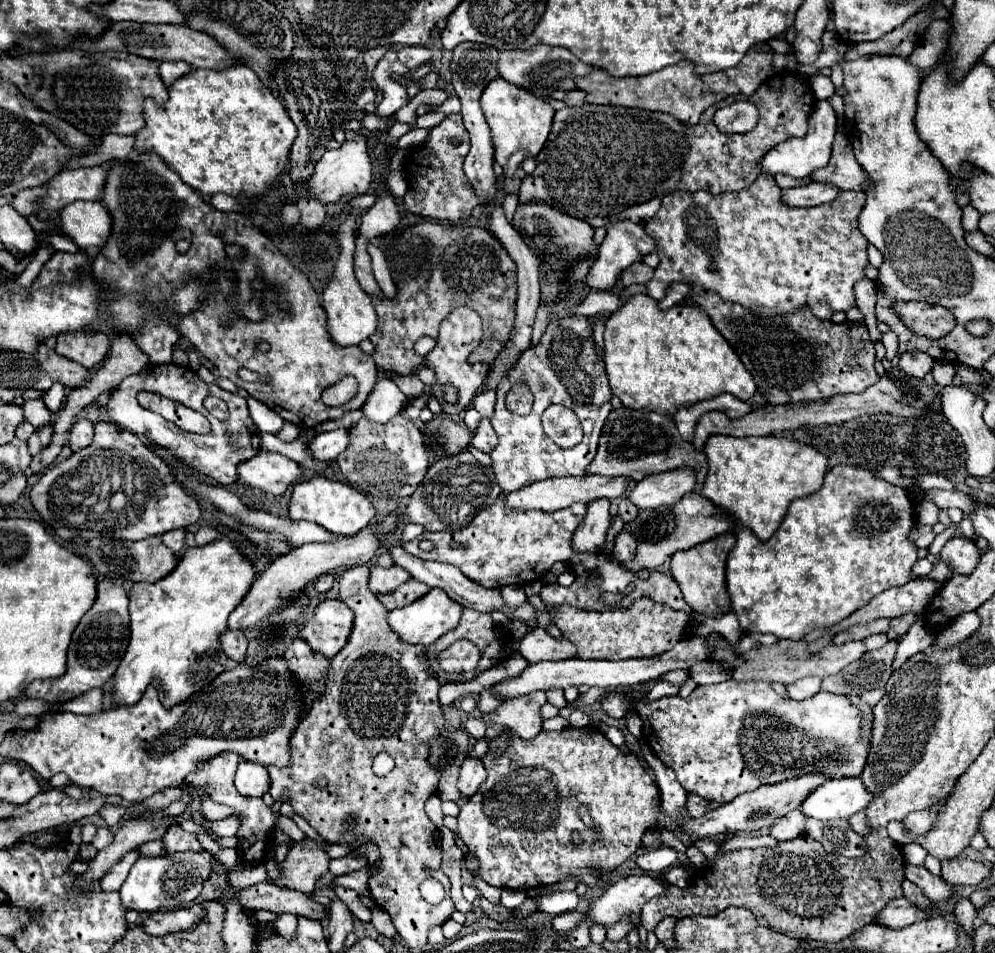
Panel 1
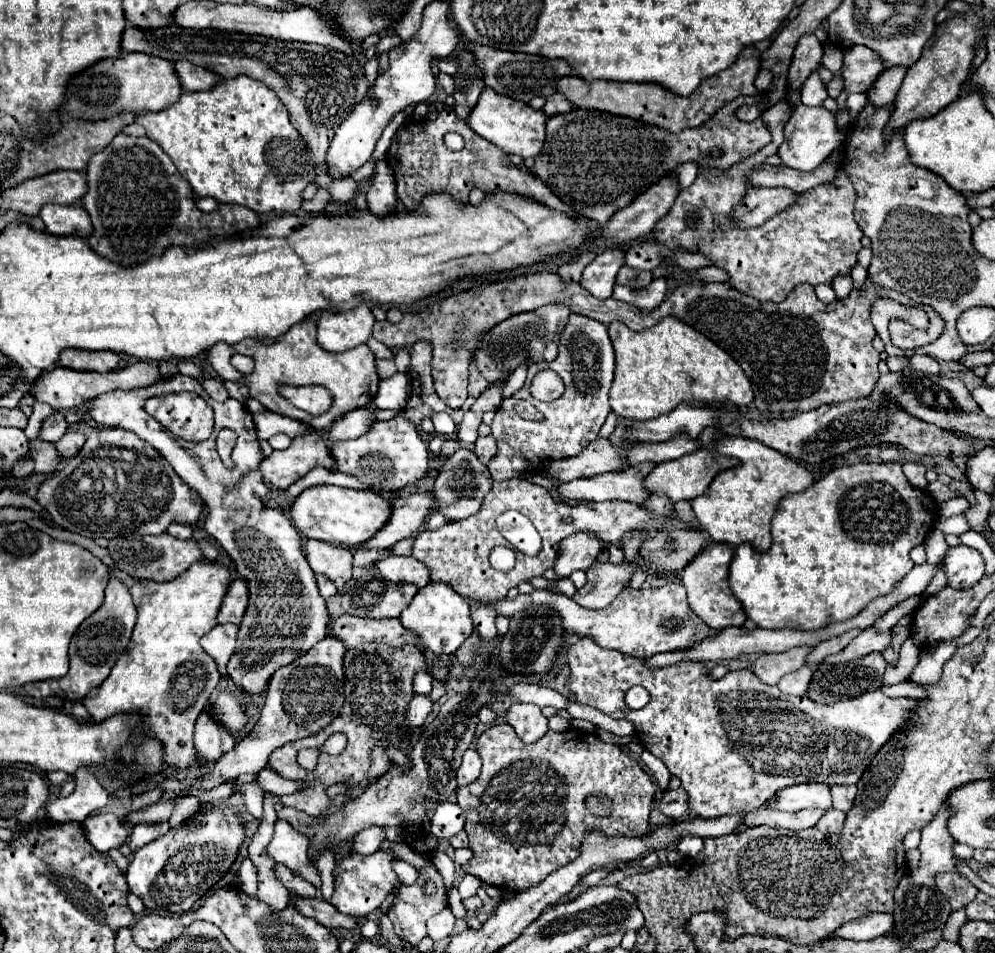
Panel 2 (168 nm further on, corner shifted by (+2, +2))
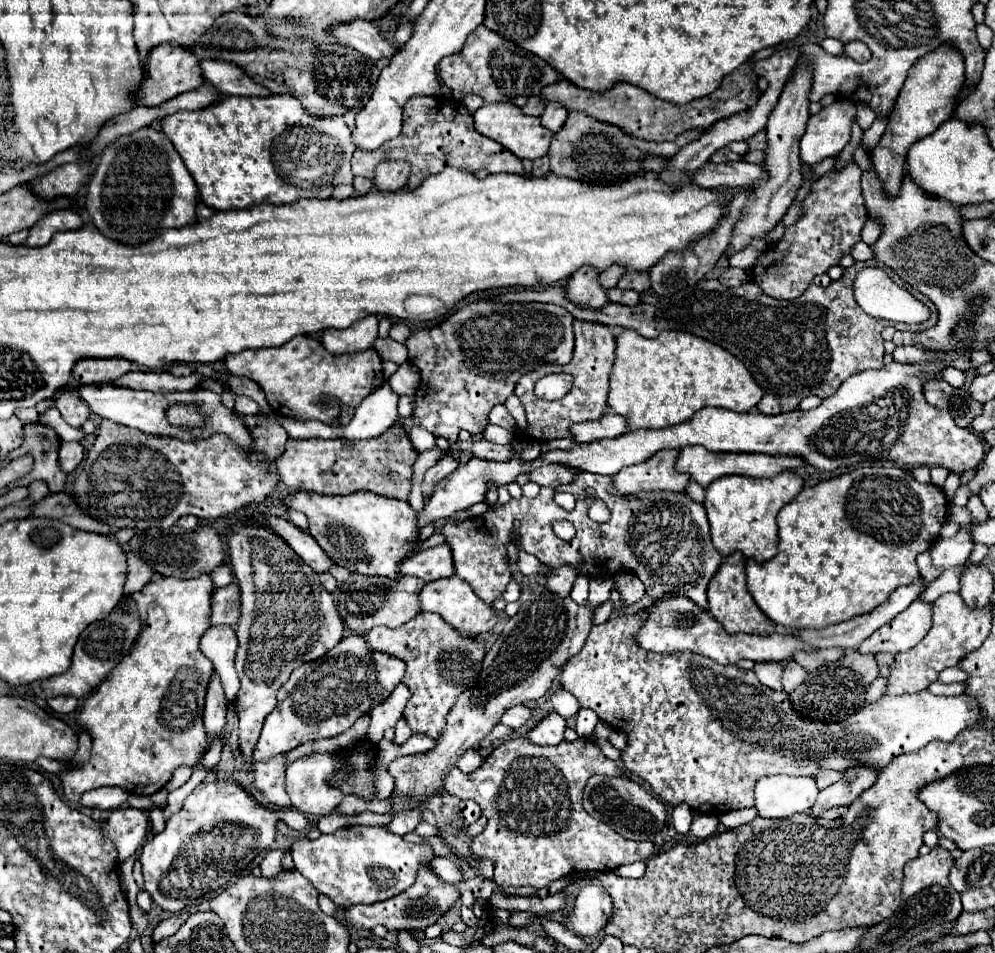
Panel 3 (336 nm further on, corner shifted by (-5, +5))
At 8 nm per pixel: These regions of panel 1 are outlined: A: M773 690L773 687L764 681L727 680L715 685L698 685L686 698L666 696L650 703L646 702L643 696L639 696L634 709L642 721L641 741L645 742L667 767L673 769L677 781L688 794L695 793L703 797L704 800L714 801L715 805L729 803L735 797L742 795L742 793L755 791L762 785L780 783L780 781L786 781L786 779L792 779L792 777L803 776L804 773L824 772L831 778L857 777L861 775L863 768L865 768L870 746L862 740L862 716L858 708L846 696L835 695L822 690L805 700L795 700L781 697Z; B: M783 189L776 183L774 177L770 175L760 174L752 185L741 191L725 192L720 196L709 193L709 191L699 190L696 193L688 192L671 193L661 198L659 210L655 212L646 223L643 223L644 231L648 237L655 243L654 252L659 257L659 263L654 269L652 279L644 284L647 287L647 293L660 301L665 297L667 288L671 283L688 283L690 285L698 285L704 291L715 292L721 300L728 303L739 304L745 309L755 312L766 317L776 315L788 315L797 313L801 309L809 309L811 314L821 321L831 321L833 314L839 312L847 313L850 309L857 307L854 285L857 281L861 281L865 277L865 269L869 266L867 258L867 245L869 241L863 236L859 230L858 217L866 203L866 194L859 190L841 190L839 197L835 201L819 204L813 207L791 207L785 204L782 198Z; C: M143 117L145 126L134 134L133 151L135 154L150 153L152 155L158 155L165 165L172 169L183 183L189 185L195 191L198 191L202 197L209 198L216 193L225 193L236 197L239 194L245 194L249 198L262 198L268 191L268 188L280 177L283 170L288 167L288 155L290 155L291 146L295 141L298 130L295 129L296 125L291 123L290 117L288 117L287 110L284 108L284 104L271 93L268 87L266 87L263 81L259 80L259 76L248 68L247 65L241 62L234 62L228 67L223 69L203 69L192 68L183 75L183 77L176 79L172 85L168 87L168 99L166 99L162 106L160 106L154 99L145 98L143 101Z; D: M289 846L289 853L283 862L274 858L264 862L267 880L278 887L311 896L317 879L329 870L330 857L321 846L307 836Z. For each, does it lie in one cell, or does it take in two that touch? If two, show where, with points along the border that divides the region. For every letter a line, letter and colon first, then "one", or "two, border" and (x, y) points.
A: one
B: one
C: one
D: one

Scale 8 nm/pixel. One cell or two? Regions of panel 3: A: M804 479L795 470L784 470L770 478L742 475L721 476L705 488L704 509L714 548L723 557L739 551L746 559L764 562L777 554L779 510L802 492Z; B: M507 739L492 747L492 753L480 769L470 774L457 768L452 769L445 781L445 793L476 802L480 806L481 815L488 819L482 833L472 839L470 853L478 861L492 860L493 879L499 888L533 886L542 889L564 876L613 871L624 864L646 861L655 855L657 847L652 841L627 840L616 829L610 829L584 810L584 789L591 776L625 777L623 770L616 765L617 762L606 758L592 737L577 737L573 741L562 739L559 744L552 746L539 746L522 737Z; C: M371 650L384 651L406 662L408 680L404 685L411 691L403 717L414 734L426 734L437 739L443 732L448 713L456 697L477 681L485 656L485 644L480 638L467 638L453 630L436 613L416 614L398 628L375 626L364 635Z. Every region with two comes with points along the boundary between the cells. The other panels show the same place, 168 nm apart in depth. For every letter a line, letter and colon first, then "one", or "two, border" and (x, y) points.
A: one
B: one
C: one

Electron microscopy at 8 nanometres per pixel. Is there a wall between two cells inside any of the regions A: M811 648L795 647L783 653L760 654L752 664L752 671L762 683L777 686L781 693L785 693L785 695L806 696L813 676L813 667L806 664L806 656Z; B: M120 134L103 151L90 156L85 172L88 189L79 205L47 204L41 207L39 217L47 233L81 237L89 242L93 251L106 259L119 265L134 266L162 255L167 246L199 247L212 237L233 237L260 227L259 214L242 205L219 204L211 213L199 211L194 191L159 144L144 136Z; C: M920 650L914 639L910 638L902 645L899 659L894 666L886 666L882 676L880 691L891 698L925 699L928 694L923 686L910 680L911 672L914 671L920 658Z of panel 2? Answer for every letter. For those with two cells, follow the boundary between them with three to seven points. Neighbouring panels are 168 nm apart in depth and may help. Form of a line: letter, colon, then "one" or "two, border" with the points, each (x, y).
A: two, border (805, 664), (791, 672), (787, 672), (776, 685)
B: two, border (80, 203), (88, 215), (92, 227), (86, 239)
C: two, border (909, 679), (895, 683), (882, 686)

